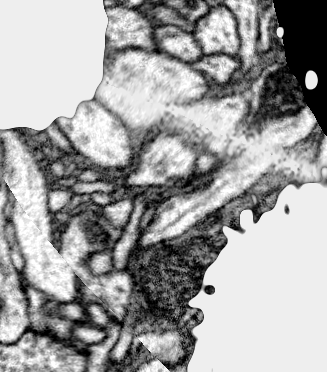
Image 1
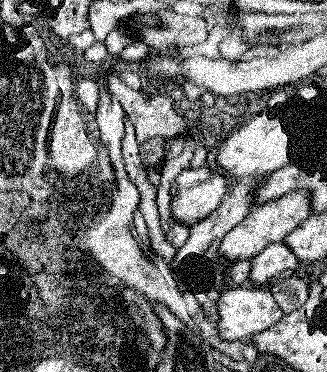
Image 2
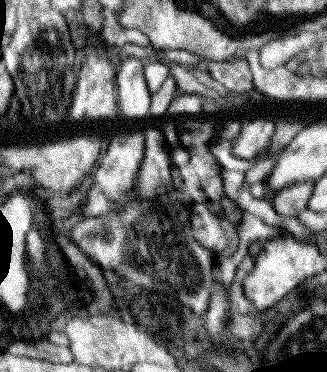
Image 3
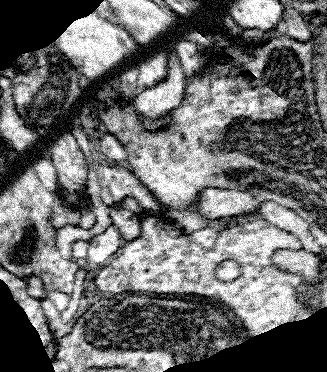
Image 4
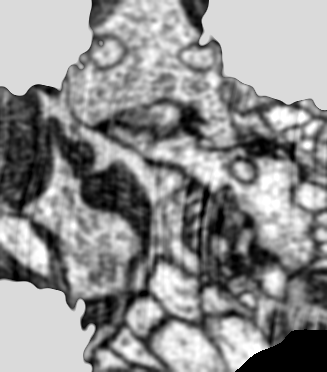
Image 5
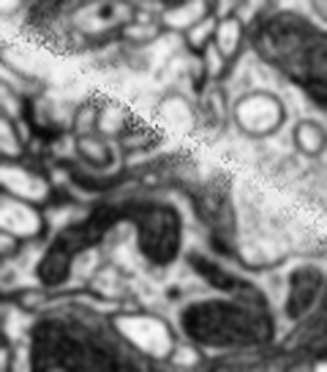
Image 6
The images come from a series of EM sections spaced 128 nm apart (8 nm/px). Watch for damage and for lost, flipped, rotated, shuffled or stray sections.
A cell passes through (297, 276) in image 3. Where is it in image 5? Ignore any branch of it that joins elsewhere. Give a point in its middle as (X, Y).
(17, 237)

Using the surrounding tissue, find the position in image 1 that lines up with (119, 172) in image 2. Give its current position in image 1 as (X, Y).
(155, 233)

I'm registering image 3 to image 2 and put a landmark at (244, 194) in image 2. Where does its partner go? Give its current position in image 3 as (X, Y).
(280, 133)

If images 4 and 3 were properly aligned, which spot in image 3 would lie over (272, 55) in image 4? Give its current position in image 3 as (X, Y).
(207, 277)

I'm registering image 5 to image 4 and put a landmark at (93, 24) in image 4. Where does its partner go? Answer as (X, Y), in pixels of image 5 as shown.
(231, 347)

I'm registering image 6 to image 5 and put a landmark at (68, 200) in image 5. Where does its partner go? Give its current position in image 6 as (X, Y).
(164, 277)

